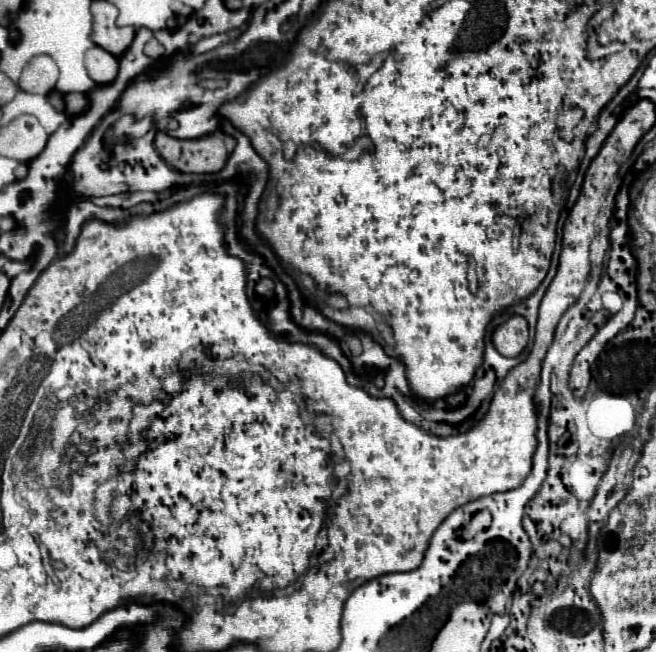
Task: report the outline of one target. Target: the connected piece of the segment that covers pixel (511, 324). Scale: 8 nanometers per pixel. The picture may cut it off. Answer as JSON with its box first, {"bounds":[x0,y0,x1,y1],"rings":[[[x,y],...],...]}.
{"bounds":[492,316,528,356],"rings":[[[512,316],[492,334],[492,342],[502,356],[518,356],[528,344],[528,324],[522,316]]]}

